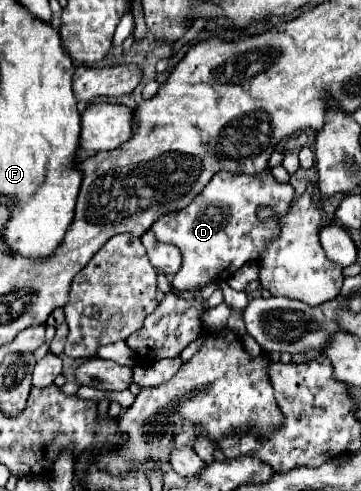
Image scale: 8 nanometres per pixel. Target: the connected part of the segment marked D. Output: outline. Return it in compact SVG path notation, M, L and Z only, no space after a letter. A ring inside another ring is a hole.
M264 170L260 174L254 176L246 176L246 174L232 174L232 172L218 172L208 186L204 188L204 192L200 196L194 198L194 202L190 206L186 206L182 212L172 212L162 216L150 230L154 232L154 236L160 242L166 244L174 244L176 248L180 248L182 252L182 268L178 270L178 274L174 276L174 290L178 292L200 292L204 290L210 282L214 282L216 278L220 280L230 278L240 266L244 266L246 262L258 260L262 256L262 252L268 248L270 240L278 238L280 232L280 222L278 218L286 216L286 212L290 210L290 204L294 202L294 188L290 184L280 184L274 180L270 170ZM260 208L268 208L272 210L278 218L268 218L268 220L260 220L258 218L258 210Z

